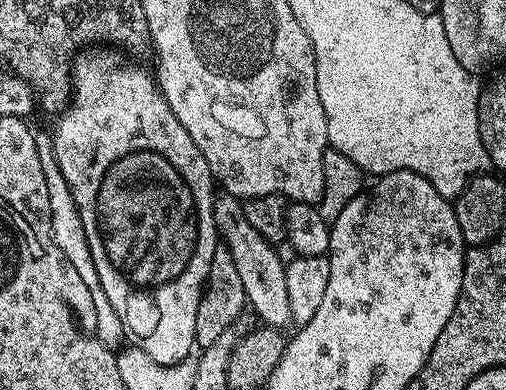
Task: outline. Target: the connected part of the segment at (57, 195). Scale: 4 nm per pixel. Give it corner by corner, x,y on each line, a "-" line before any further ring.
48,135
37,136
37,149
39,150
39,162
43,162
43,174
47,178
47,198
51,202
53,240
59,246
61,253
67,258
67,262
71,262
71,266
75,266
75,271
79,273
79,278
83,278
87,290
91,290
91,298
95,302
95,326
97,327
99,342
103,342
103,346
108,348
120,349
127,336
125,327
122,326
119,314
111,306
111,302
107,302
107,294
103,294
103,286
99,284
99,274
95,274
95,262
91,258
91,250
87,246
87,238
81,225
81,215
75,206
71,190
59,170
57,158
53,155
53,146

